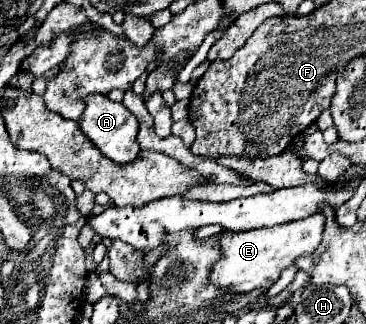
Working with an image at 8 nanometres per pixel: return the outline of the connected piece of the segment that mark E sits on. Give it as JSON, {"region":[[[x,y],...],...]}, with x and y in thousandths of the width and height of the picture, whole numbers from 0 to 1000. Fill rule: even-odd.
{"region":[[[861,657],[828,682],[795,682],[773,694],[751,694],[735,707],[686,707],[686,713],[620,713],[598,719],[598,762],[609,793],[582,818],[571,843],[571,873],[593,886],[626,886],[631,904],[680,904],[708,886],[740,886],[768,836],[817,787],[855,781],[877,750],[888,670]]]}

